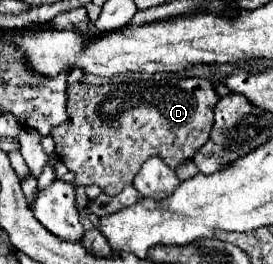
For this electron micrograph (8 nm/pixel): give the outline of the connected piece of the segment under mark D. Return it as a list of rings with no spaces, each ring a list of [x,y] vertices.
[[[177,78],[177,80],[173,80],[171,84],[165,84],[165,82],[141,82],[141,84],[131,84],[131,86],[129,86],[129,84],[119,84],[119,86],[115,86],[115,84],[111,84],[111,86],[89,86],[89,84],[75,82],[75,84],[71,84],[71,86],[67,88],[67,114],[69,114],[69,120],[63,122],[61,126],[53,128],[53,132],[51,132],[51,136],[53,136],[53,140],[55,140],[55,154],[57,154],[59,160],[75,174],[75,180],[71,182],[75,188],[85,186],[85,184],[97,184],[107,196],[115,196],[115,194],[119,194],[125,186],[133,184],[133,178],[135,178],[135,174],[139,172],[141,164],[143,164],[147,158],[151,158],[151,156],[159,156],[159,158],[161,158],[167,166],[171,166],[173,170],[175,170],[177,166],[181,166],[183,162],[191,160],[191,158],[195,156],[195,152],[209,140],[209,132],[211,132],[211,126],[213,126],[213,108],[215,108],[217,102],[219,102],[219,96],[217,96],[217,92],[215,92],[215,86],[213,86],[213,82],[209,82],[209,80],[205,80],[205,78]]]

